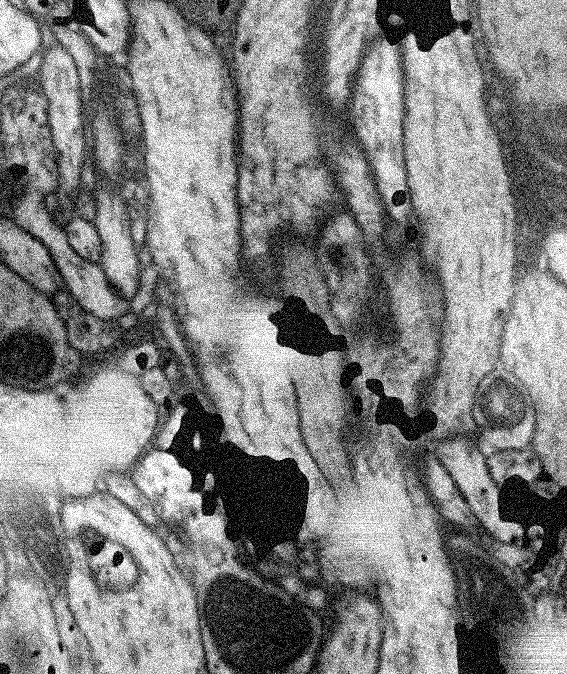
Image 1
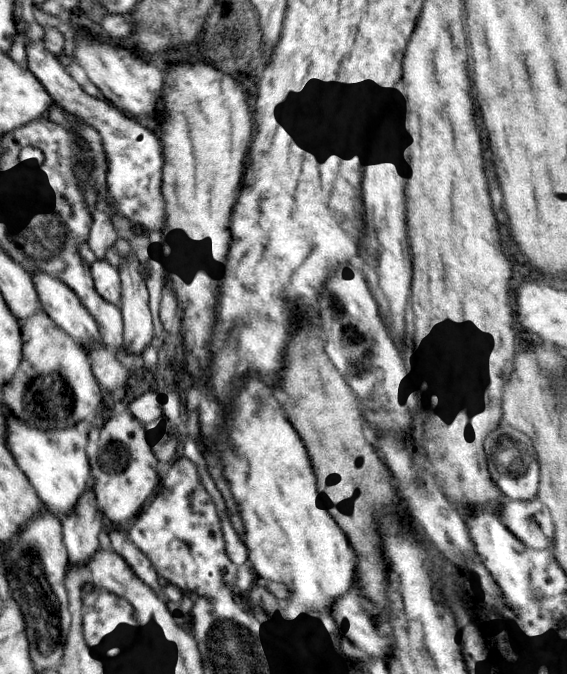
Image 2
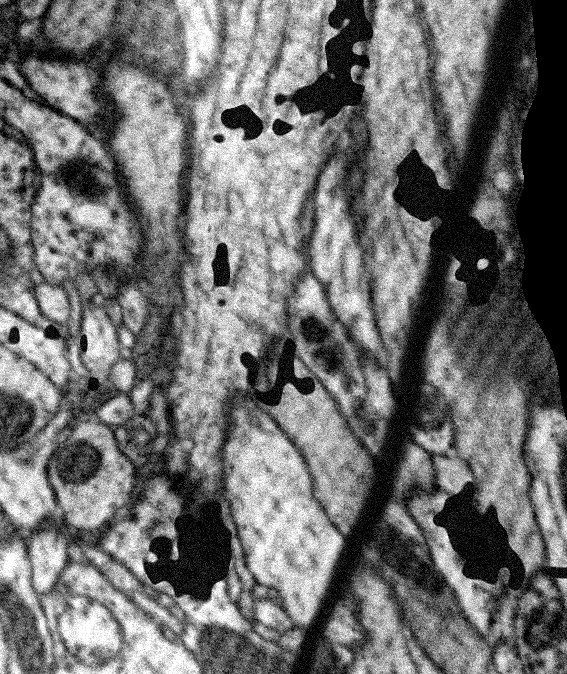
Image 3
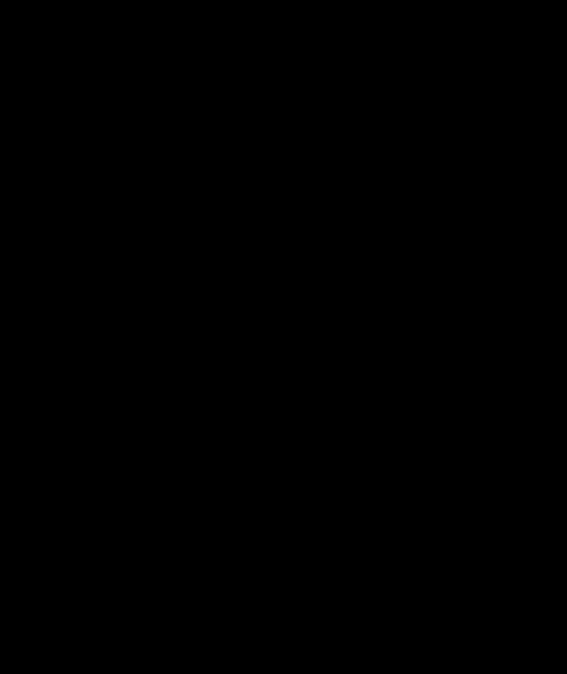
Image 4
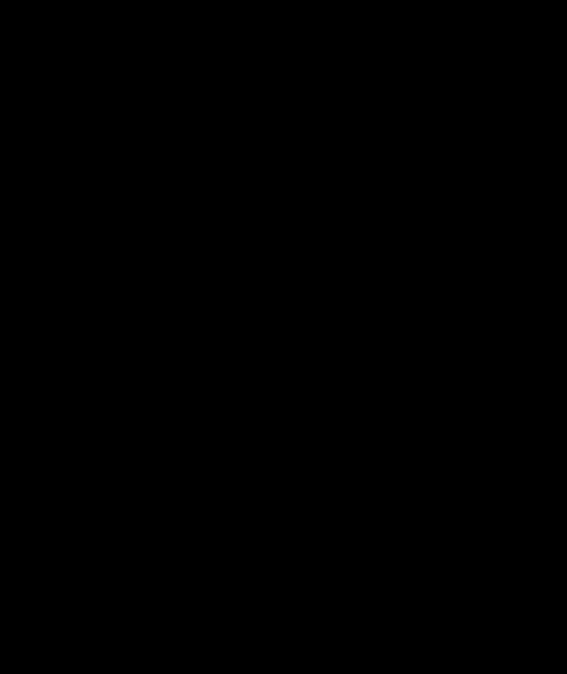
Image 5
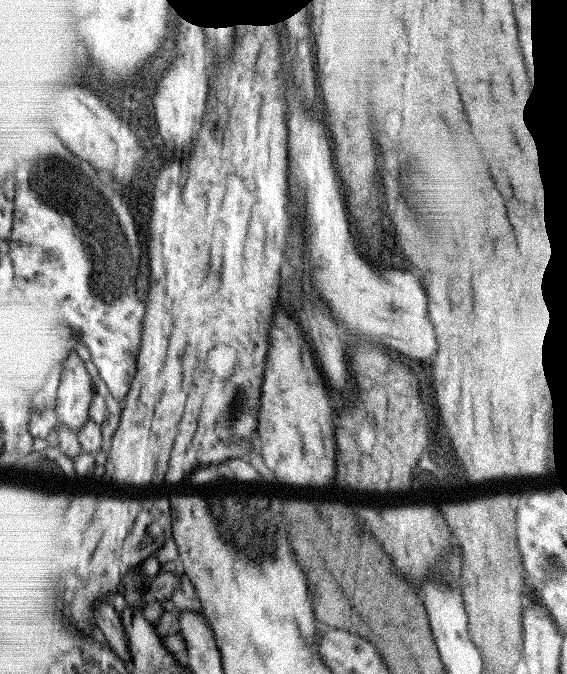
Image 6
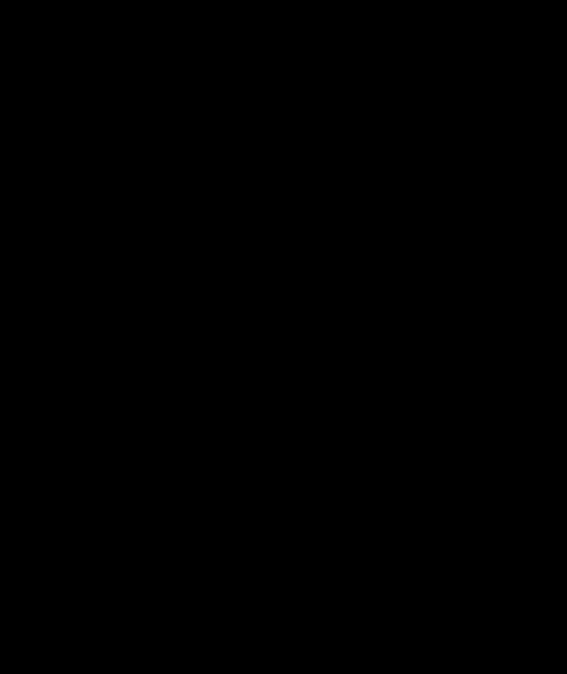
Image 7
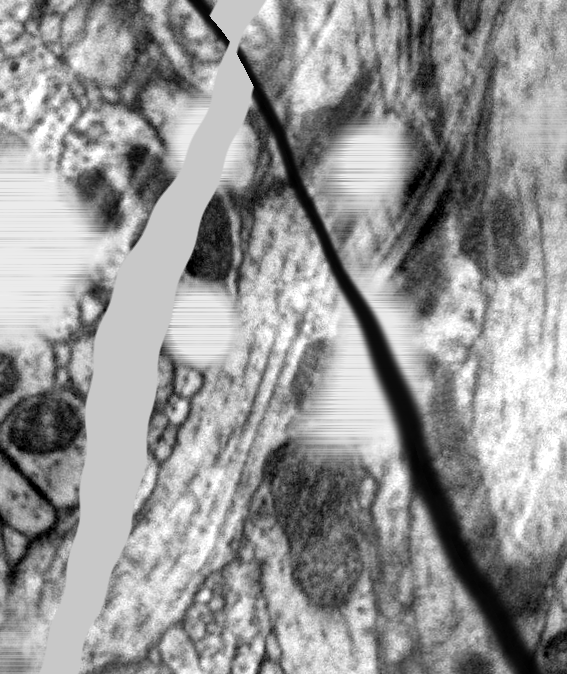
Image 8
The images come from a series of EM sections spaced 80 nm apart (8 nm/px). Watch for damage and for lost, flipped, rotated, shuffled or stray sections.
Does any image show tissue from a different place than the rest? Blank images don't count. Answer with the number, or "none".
none

